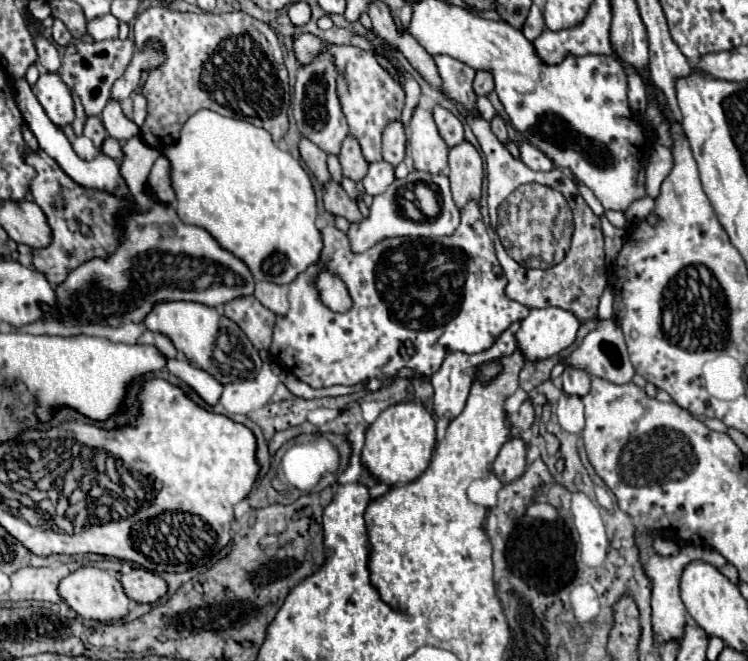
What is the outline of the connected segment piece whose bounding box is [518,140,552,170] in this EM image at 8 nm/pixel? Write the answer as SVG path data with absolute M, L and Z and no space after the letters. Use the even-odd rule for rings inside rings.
M524 140L518 142L520 148L520 160L532 168L532 170L552 170L550 160L546 160L546 156L542 156L542 152L538 152L538 148L534 148L532 144L526 144Z

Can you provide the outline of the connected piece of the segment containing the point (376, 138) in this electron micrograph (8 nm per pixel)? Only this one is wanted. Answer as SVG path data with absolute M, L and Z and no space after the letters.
M330 46L330 50L334 52L334 58L338 60L338 70L342 72L342 76L338 78L338 94L342 96L342 112L346 114L348 126L350 126L350 134L358 138L360 146L362 146L362 154L368 162L378 162L382 158L380 146L382 146L382 130L390 120L398 120L402 116L404 110L404 88L400 84L394 84L394 80L390 80L390 74L376 62L372 52L354 48L354 46Z

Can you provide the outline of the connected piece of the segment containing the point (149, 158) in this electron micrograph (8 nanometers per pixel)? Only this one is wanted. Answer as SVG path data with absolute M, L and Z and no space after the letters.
M138 136L122 142L122 152L124 152L124 158L120 162L120 174L128 186L134 202L142 210L150 210L154 200L150 198L150 194L146 190L146 182L148 182L150 168L154 164L154 160L160 156L160 152L156 148L150 148L148 144L144 144Z

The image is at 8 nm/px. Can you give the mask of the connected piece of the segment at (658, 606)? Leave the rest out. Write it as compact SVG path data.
M644 530L636 532L636 544L640 548L640 560L644 566L644 572L650 576L652 582L652 622L654 622L654 634L656 634L656 644L662 644L672 638L680 638L684 634L684 624L686 624L686 608L680 600L680 578L684 568L694 562L694 560L704 560L704 556L698 556L698 546L686 546L678 558L662 558L652 552L652 536Z

